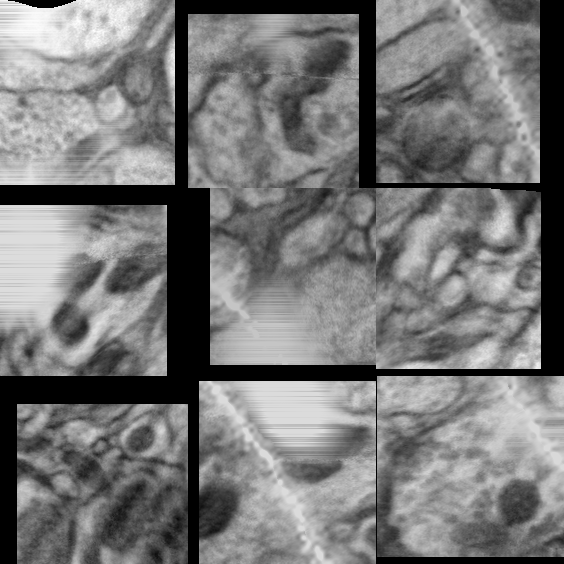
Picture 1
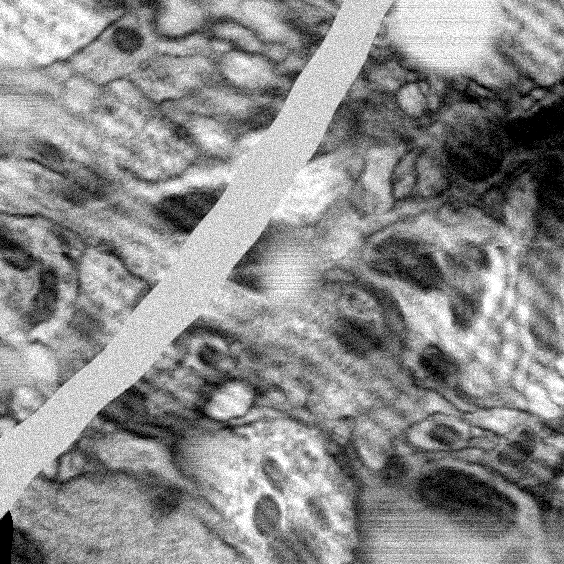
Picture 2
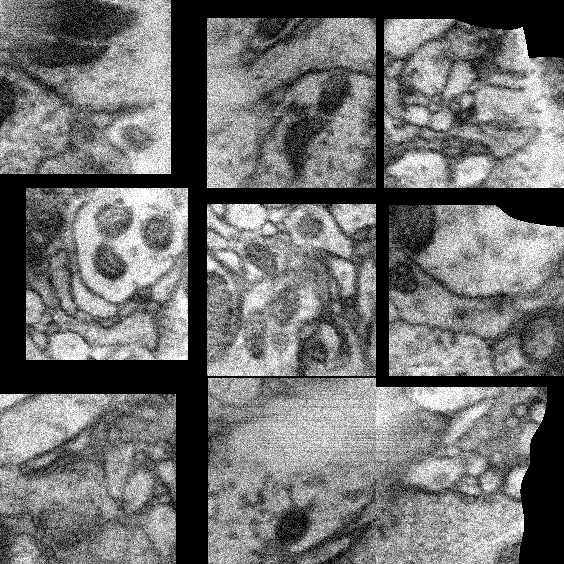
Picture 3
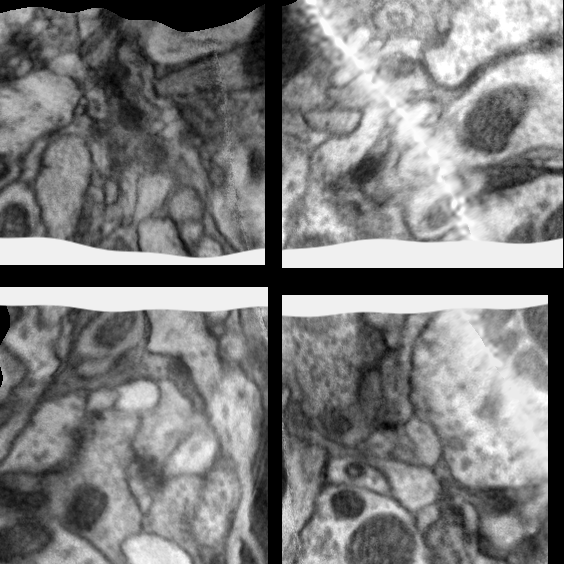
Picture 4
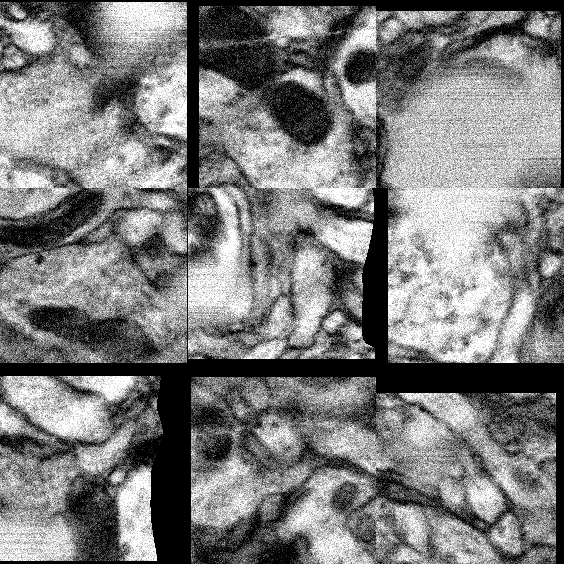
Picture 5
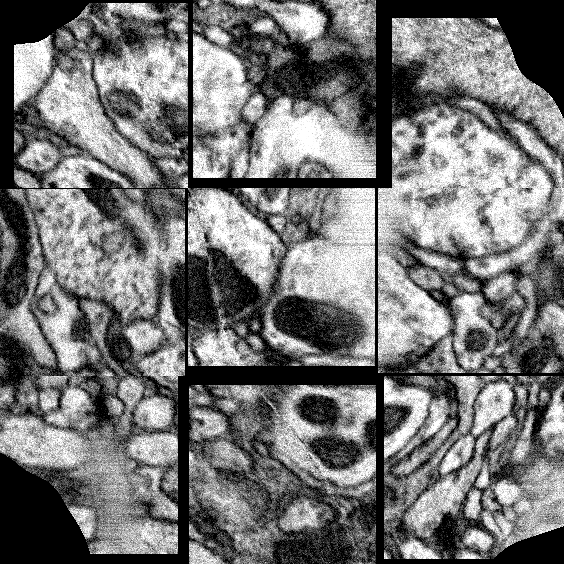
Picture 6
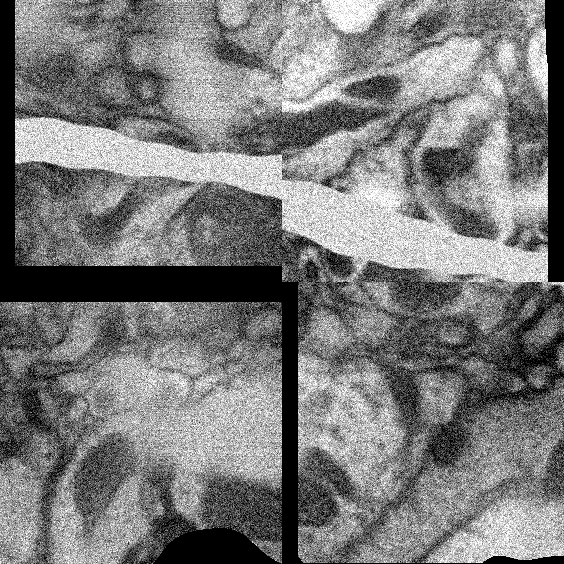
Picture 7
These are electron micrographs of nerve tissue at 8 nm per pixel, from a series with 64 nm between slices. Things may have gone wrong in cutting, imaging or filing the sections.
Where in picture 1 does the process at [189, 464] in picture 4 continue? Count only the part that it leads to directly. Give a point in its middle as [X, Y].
[475, 361]

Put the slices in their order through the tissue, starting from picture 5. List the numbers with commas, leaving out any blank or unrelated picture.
5, 6, 3, 1, 2, 7, 4

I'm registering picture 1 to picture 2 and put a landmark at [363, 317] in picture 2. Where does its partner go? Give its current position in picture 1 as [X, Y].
[204, 492]

